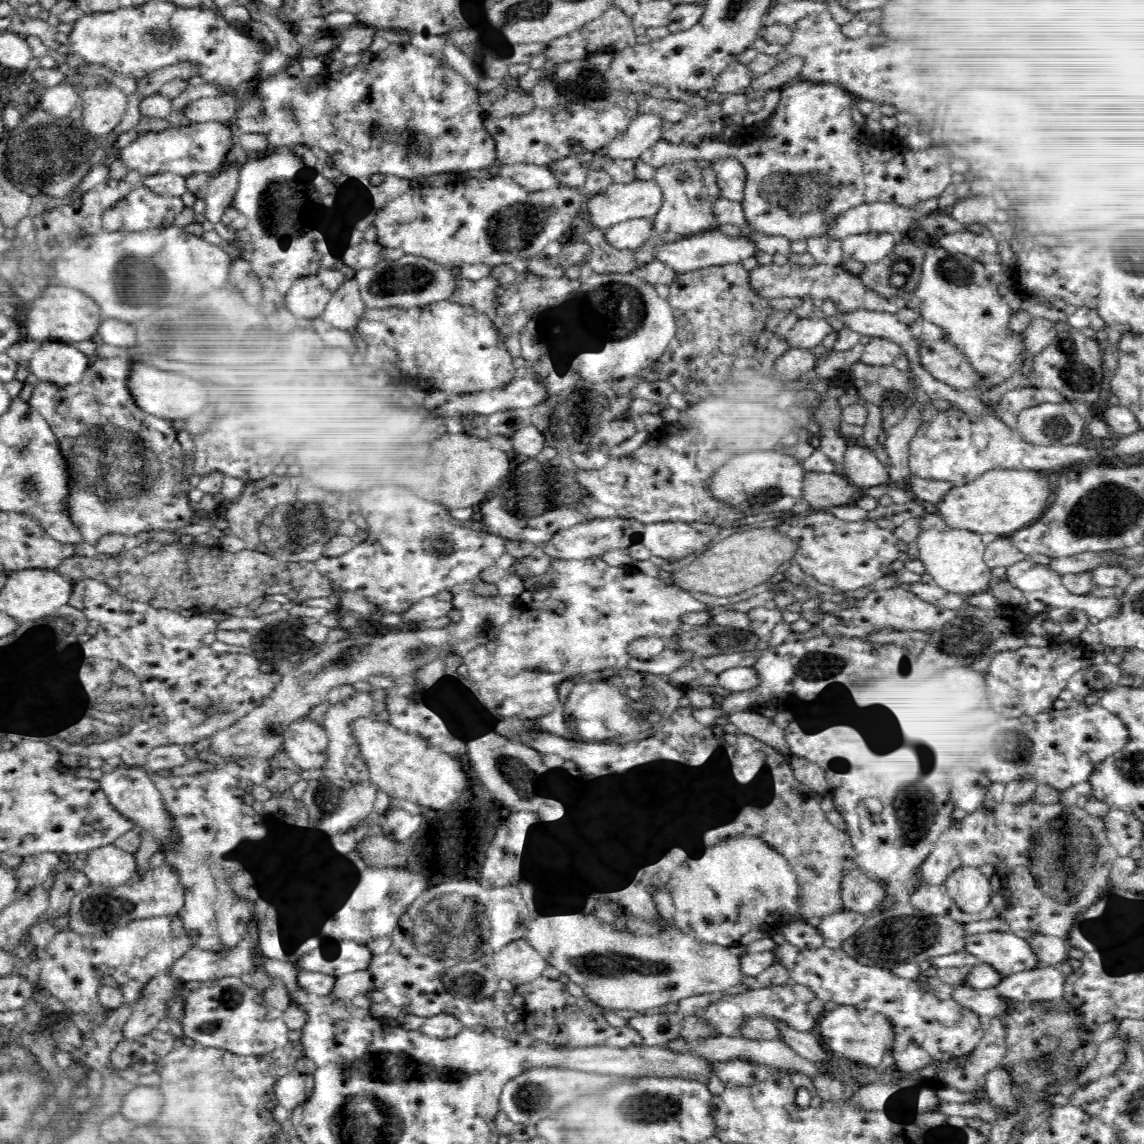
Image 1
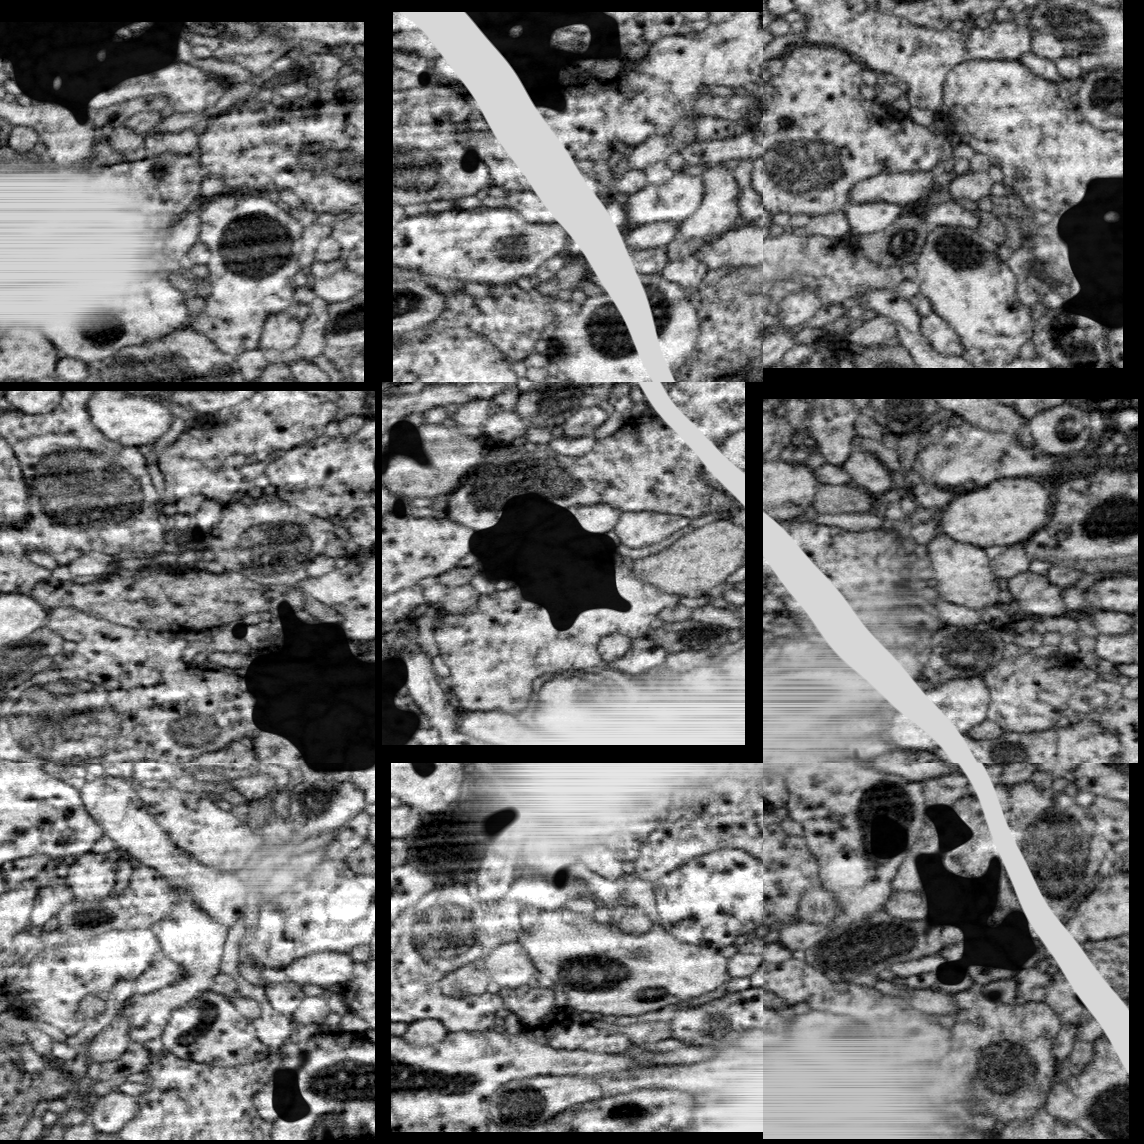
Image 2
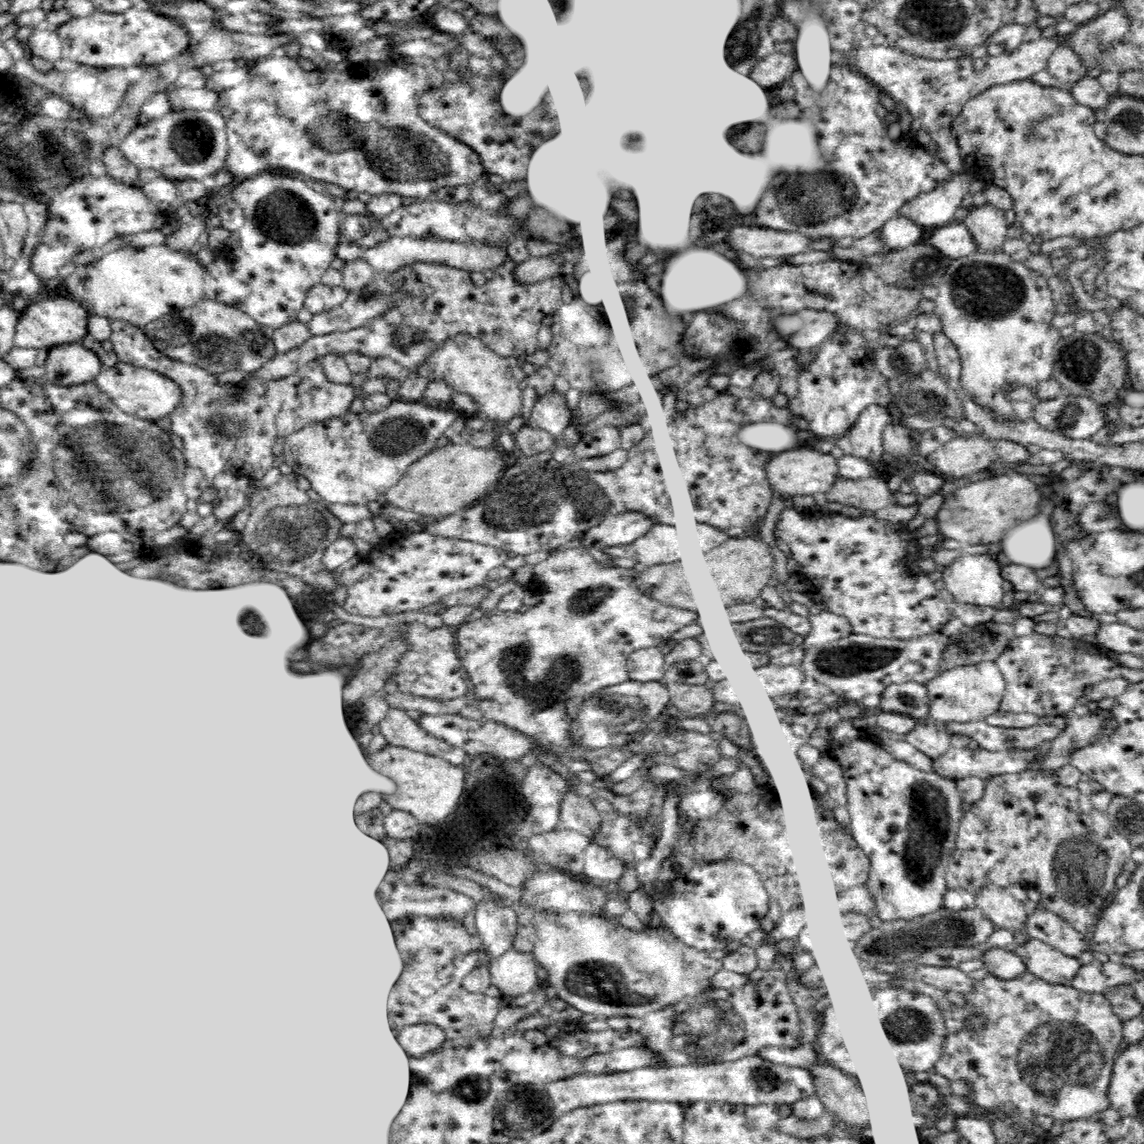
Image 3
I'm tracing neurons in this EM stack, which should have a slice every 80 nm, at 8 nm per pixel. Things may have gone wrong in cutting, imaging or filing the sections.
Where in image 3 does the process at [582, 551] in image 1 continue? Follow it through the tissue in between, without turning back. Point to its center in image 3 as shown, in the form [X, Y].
[619, 530]

